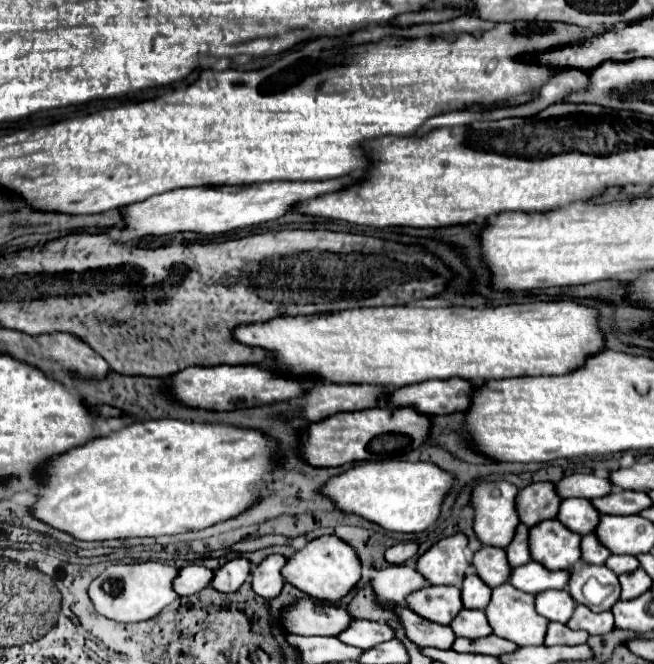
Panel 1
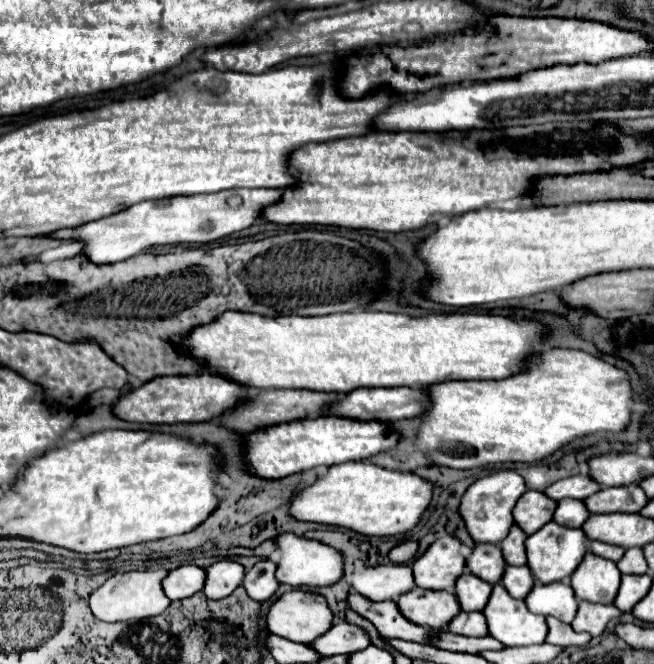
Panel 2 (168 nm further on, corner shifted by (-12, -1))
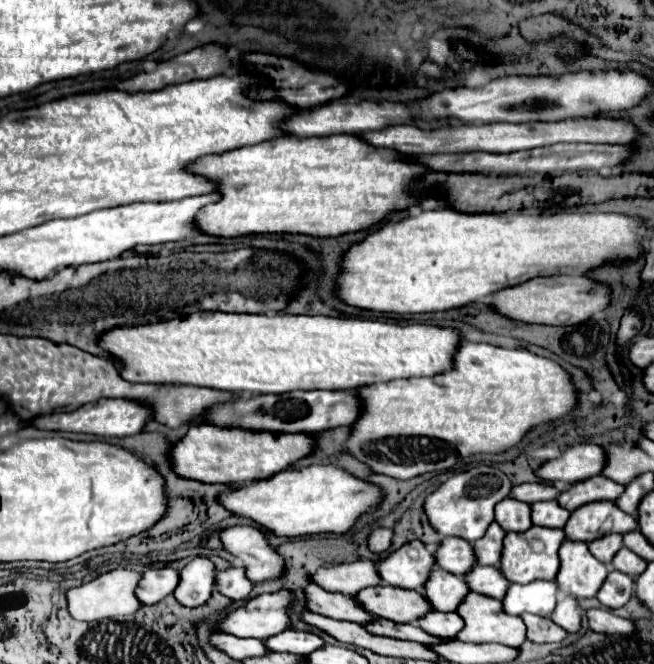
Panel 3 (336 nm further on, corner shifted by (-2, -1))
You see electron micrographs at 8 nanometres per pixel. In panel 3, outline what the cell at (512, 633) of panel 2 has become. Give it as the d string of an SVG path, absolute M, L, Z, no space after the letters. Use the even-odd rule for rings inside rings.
M468 592L464 596L464 600L460 602L460 606L456 608L456 614L460 614L460 618L464 620L464 628L462 632L458 632L458 640L462 642L498 642L510 648L520 648L522 642L526 640L526 626L518 616L510 616L506 612L502 612L502 602L494 600L490 596L482 596L476 592Z

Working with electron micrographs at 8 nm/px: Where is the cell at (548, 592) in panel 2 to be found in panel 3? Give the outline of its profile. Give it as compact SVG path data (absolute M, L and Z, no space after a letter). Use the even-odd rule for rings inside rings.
M530 582L526 586L522 584L510 584L506 590L506 596L502 598L502 608L506 614L520 616L523 613L538 614L538 616L550 616L556 604L556 584L554 582Z

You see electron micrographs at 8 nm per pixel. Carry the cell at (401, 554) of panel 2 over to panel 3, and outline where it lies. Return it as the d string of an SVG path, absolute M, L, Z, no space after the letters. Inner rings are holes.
M378 526L368 534L368 548L376 554L382 554L390 548L390 540L392 540L392 530Z

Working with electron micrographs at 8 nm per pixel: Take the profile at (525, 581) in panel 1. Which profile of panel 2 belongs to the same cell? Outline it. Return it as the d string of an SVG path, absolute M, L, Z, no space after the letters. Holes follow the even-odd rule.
M506 566L504 576L502 576L502 584L508 588L510 596L526 598L534 588L536 578L534 578L532 570L526 566Z

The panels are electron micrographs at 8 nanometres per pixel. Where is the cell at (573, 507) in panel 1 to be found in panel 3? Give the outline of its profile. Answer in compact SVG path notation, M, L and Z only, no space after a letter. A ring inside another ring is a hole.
M556 500L554 502L534 502L532 510L532 524L542 528L564 528L568 522L570 512L566 512Z

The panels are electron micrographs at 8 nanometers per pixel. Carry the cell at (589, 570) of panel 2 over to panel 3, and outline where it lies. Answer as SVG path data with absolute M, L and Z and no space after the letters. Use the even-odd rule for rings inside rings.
M564 540L560 546L558 584L574 598L594 598L608 576L608 566L590 556L586 542Z

